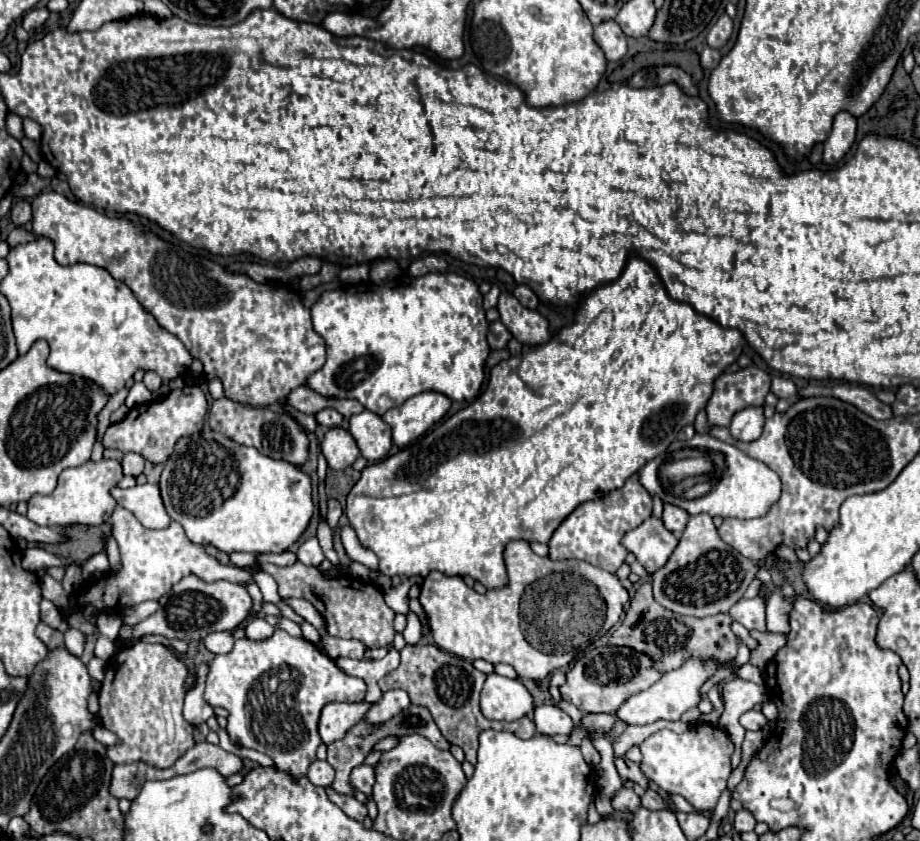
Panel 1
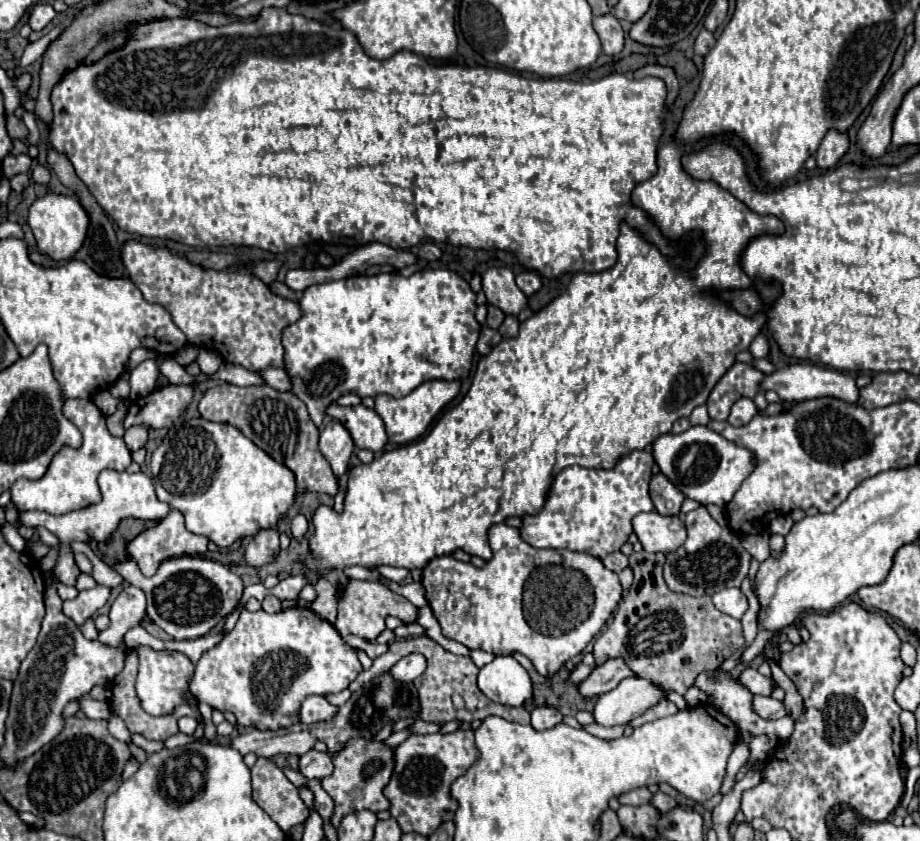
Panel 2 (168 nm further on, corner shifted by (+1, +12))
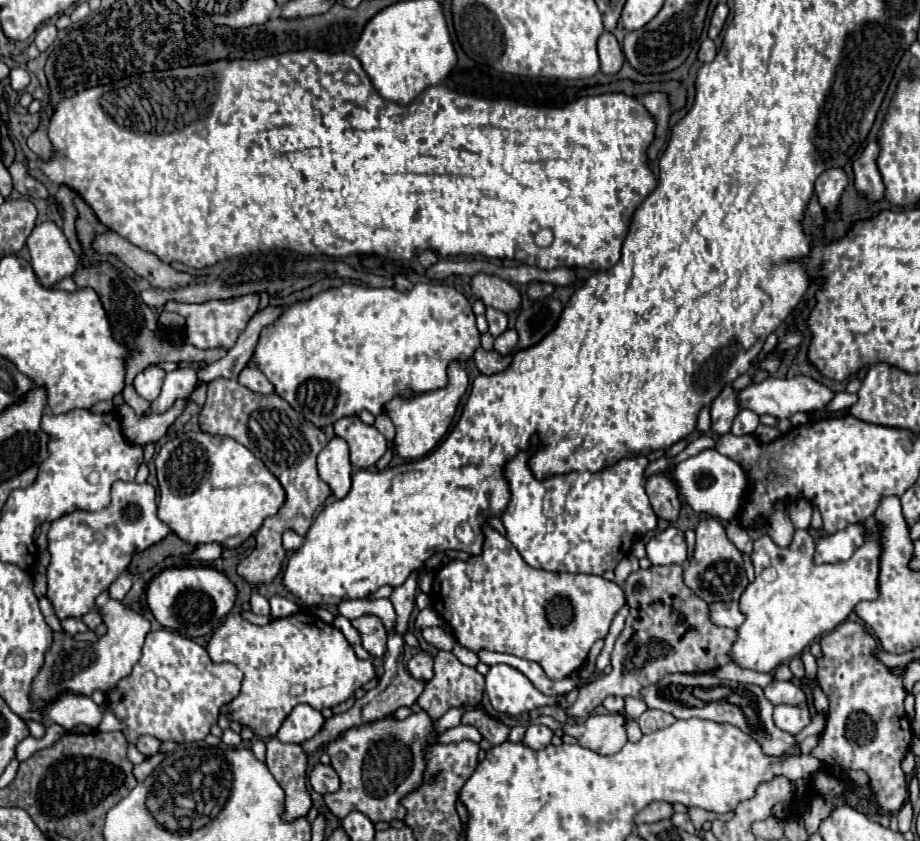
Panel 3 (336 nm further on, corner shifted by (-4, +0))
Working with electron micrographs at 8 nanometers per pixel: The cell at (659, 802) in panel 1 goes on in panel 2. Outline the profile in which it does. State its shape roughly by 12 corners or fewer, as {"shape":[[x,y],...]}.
{"shape":[[654,793],[652,805],[662,813],[676,807],[676,799],[662,793]]}

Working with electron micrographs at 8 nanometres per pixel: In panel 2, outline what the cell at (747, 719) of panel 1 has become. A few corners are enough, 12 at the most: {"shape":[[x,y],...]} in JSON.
{"shape":[[754,695],[752,707],[762,719],[786,717],[784,703]]}

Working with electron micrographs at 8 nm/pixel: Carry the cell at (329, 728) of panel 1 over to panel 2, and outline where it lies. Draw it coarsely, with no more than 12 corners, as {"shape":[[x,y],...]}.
{"shape":[[320,695],[308,697],[300,707],[302,723],[332,719],[338,707]]}

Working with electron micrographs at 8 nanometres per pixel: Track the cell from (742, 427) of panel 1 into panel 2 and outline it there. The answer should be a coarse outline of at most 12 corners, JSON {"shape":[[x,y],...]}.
{"shape":[[738,399],[728,423],[742,427],[758,413],[752,399]]}

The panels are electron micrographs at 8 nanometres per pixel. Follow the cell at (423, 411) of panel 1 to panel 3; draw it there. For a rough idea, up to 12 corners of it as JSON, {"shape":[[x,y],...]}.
{"shape":[[449,363],[449,383],[393,397],[385,413],[399,457],[427,455],[449,429],[467,379]]}

